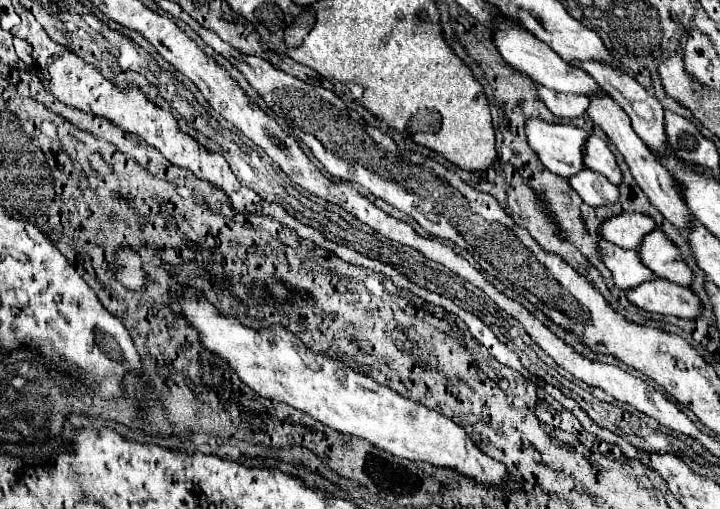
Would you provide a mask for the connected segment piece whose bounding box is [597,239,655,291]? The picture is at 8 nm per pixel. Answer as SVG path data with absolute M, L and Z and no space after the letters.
M599 239L597 249L599 249L601 261L613 275L615 287L619 287L621 291L637 287L649 279L655 279L655 275L641 263L637 251L621 249L609 243L607 239Z

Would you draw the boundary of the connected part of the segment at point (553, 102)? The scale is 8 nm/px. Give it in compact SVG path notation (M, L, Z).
M537 85L537 97L545 103L545 107L559 119L583 117L589 105L589 99L583 95L565 95L547 87Z

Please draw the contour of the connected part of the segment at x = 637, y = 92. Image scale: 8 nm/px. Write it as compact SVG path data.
M575 63L575 67L581 67L585 73L589 73L589 75L597 81L597 85L621 105L621 109L623 109L623 111L629 115L629 119L631 119L633 131L635 131L649 147L653 147L653 151L673 155L673 151L669 151L669 147L667 147L667 137L665 137L665 129L663 129L663 107L661 107L661 103L659 103L653 95L649 95L649 93L633 79L631 73L627 73L627 71L617 71L617 67L605 67L605 63Z

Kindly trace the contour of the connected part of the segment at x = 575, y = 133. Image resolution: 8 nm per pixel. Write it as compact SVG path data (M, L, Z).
M529 117L525 133L529 147L551 173L567 179L585 167L583 145L587 133L583 129L571 123L547 123L541 117Z

